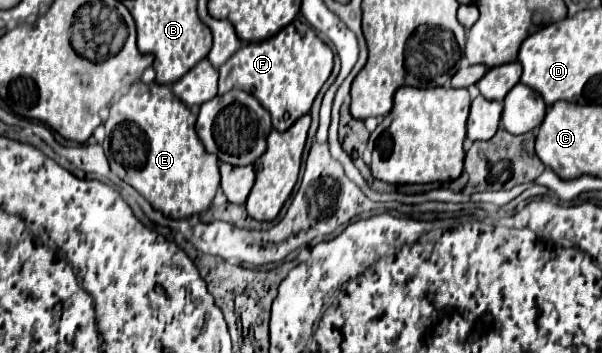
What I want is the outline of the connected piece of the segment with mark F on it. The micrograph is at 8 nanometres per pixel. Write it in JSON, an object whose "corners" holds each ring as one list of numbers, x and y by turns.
{"corners":[[294,19,278,35,240,47,220,67,218,93,226,93,230,89,252,93,272,115,274,129,286,131,296,123,296,119,310,111,318,91,332,73,332,65,334,53,330,47,312,31,308,23]]}

